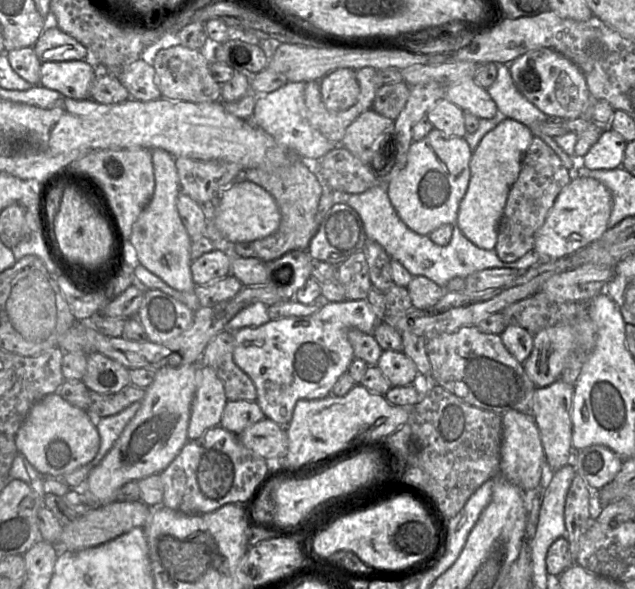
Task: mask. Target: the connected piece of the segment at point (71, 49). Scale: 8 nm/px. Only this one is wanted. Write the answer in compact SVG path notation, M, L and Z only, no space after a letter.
M49 23L33 49L41 63L53 61L90 61L90 53L84 45Z

